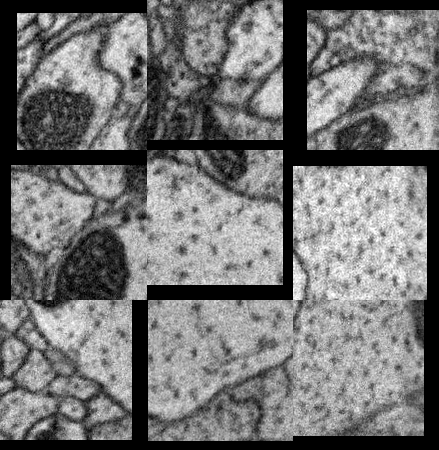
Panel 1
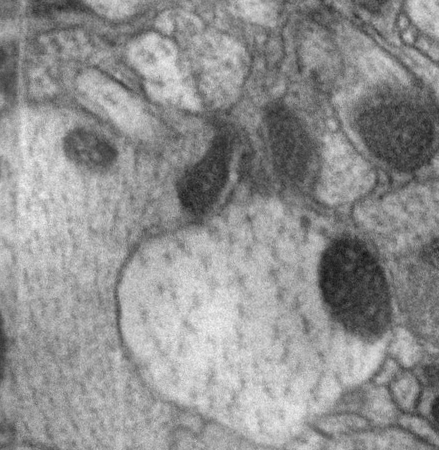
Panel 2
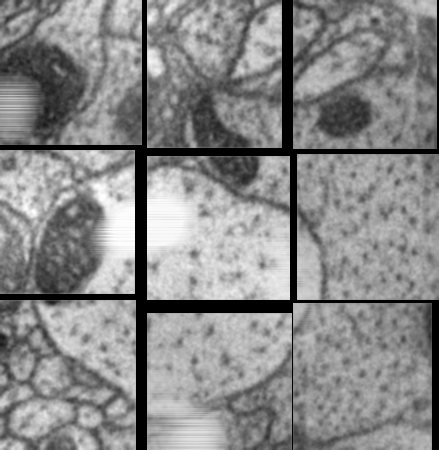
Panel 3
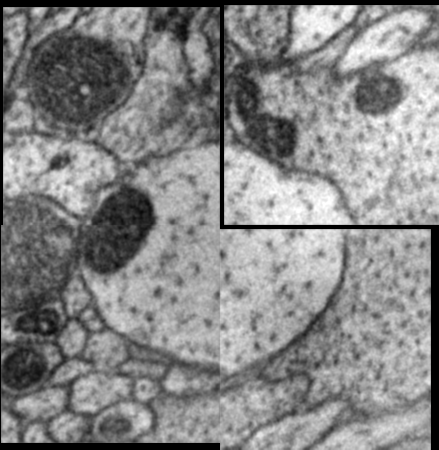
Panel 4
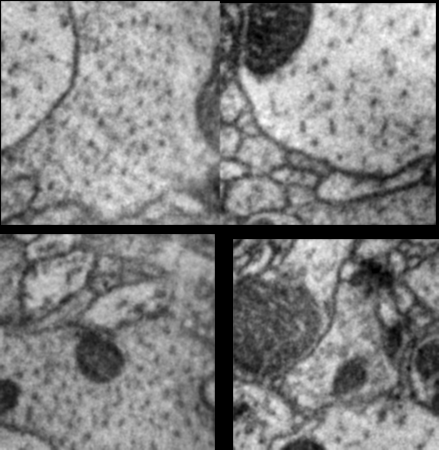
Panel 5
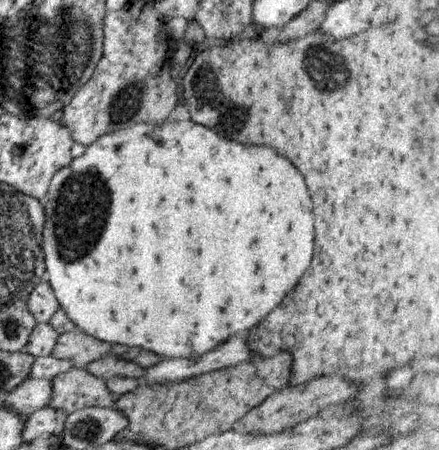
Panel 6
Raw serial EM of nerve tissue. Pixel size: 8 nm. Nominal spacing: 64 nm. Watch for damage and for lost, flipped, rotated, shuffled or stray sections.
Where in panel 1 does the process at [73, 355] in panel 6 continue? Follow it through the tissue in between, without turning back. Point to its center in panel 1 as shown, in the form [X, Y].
[36, 374]

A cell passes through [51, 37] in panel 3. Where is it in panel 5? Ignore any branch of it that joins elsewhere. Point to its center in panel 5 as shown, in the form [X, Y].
[263, 324]

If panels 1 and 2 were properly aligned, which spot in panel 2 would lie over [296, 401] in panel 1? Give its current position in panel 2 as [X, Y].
[124, 441]

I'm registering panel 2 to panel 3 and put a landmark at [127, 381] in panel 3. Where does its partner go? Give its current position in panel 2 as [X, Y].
[297, 408]

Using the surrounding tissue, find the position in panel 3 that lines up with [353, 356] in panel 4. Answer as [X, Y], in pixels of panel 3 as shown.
[317, 378]

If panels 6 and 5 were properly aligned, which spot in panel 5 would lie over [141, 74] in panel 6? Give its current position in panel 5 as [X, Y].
[369, 344]

